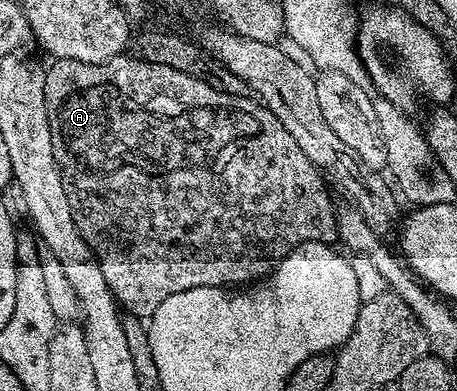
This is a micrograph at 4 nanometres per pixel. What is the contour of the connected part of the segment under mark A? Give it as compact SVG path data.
M128 55L113 57L106 64L55 59L52 63L54 65L45 69L44 98L48 126L52 130L52 154L56 154L60 178L64 182L64 194L68 194L68 206L72 206L72 218L81 230L84 242L94 251L94 257L98 259L104 274L104 282L108 282L114 299L129 315L148 318L156 306L160 306L160 302L172 298L172 294L180 294L180 290L192 290L200 286L246 286L261 281L296 246L308 242L333 245L338 240L336 203L330 198L331 189L327 181L318 168L308 162L308 154L300 150L296 138L292 138L292 134L288 134L288 130L284 130L284 126L278 123L269 106L249 95L233 96L221 92L211 81L209 84L209 79L194 77L172 66L156 65Z

